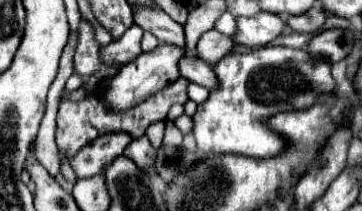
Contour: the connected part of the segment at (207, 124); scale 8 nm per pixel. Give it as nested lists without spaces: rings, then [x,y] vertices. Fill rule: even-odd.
[[[265,46],[245,54],[235,52],[213,66],[219,80],[209,98],[199,104],[193,116],[193,136],[201,152],[241,154],[251,158],[271,158],[285,150],[285,140],[265,126],[265,120],[277,112],[305,110],[315,104],[319,94],[333,92],[335,80],[331,66],[313,60],[305,50]]]

